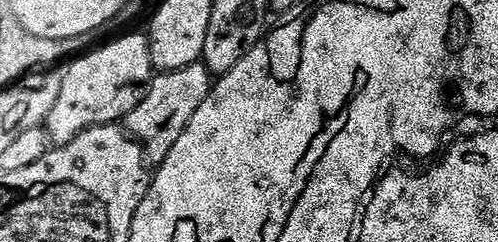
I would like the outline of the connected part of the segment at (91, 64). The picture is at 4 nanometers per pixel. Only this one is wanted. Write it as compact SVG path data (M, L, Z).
M131 33L112 45L101 45L76 56L66 66L68 69L63 73L61 95L57 95L57 103L47 109L45 122L47 133L56 146L77 139L77 135L94 125L122 122L131 114L133 107L137 107L151 84L151 42L144 34L142 37L139 33Z

